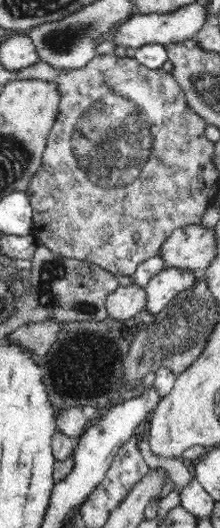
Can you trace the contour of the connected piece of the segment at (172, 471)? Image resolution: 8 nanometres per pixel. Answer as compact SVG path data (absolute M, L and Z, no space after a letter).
M146 421L143 426L143 437L137 441L137 449L143 456L145 462L152 471L156 471L158 468L163 469L169 474L172 483L175 485L174 491L181 493L183 489L193 479L193 473L191 466L184 459L173 458L167 459L165 457L155 456L149 448L149 421Z

